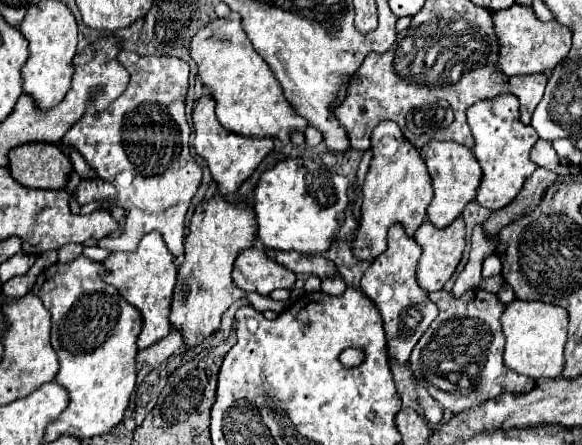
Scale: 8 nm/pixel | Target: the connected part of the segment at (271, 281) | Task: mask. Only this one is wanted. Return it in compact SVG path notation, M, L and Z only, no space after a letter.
M249 247L235 259L233 281L245 291L269 295L273 289L291 289L295 279L295 273L271 259L263 247Z

